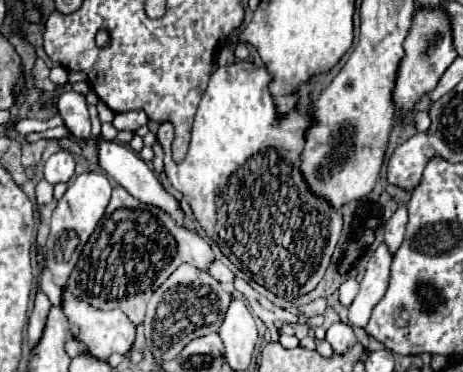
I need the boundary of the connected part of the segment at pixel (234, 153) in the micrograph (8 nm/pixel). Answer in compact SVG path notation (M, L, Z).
M247 61L215 67L197 107L189 151L181 165L173 163L173 125L161 123L159 127L157 139L165 151L167 179L189 201L195 219L213 241L217 241L217 197L221 197L221 189L229 185L229 177L233 177L245 161L253 161L253 157L257 157L257 153L265 153L265 149L277 149L281 157L289 157L293 165L299 165L305 129L311 119L309 115L299 115L297 111L291 111L287 117L279 119L267 83L267 69Z

